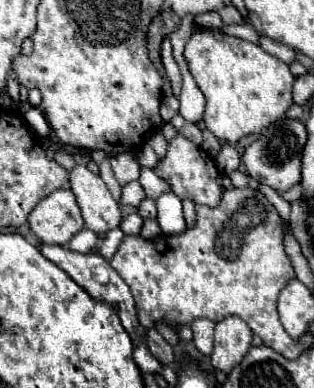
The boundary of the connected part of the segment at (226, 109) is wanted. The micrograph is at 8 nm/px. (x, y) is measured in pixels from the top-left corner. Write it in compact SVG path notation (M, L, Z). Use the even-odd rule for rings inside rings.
M195 30L189 42L185 44L183 56L187 60L189 72L193 74L199 90L207 100L203 122L207 130L211 130L219 140L225 140L227 144L235 144L239 138L247 134L257 134L275 120L281 120L287 108L293 104L291 86L295 76L289 72L289 66L285 62L267 54L259 44L251 44L241 38L227 36L219 30Z

